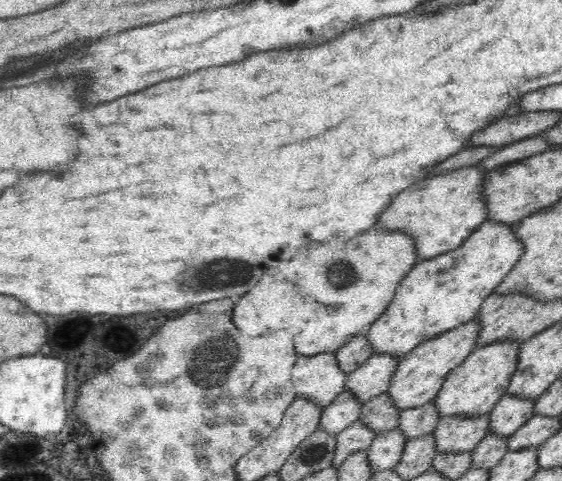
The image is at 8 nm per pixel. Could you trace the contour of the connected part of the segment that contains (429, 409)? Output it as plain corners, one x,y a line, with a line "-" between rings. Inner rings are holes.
435,401
403,410
400,415
399,430
407,440
431,434
442,418
435,406

